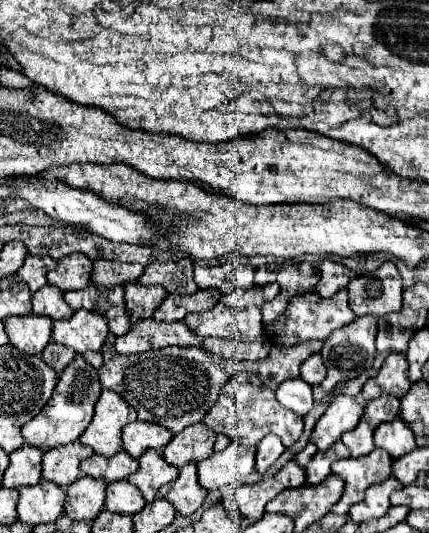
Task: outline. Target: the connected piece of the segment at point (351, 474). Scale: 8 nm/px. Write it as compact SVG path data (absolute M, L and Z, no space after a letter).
M375 448L371 454L359 458L337 460L331 472L345 480L345 492L341 500L331 508L331 512L347 514L353 504L363 500L365 488L385 482L391 476L391 456L385 450Z

